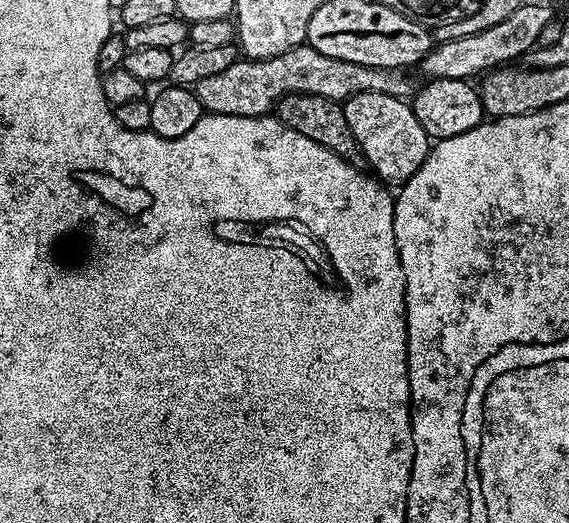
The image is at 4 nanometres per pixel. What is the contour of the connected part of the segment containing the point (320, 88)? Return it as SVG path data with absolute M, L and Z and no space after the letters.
M303 44L280 56L234 62L232 68L224 68L224 72L216 76L207 76L192 89L206 114L260 118L269 115L284 94L311 94L343 103L360 92L384 92L393 98L406 100L416 90L416 82L406 74L409 73L401 69L381 70L375 66L336 60Z

